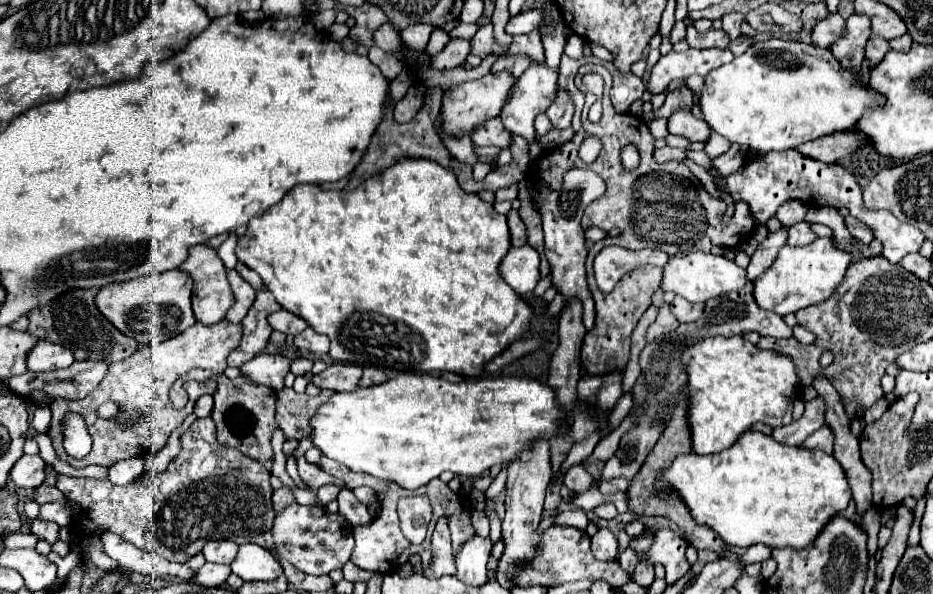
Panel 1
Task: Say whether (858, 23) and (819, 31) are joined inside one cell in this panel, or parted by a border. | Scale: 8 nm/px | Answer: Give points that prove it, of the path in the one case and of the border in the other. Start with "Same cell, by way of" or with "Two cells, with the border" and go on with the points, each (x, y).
Two cells, with the border (831, 49), (831, 47), (840, 38), (843, 38), (844, 32), (846, 31), (846, 19)

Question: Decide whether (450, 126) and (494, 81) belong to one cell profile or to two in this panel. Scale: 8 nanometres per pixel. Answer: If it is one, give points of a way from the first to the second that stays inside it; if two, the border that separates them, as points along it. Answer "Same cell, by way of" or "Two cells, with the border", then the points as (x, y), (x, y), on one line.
Same cell, by way of (454, 116), (459, 107)

